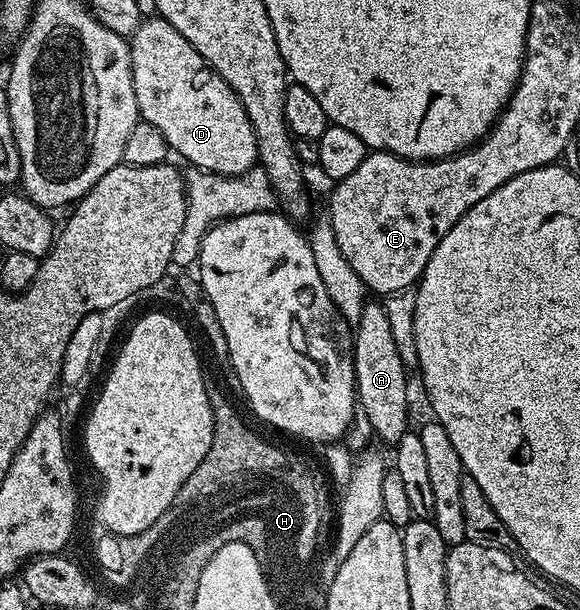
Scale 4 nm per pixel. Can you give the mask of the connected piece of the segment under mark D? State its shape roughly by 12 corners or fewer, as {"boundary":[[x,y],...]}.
{"boundary":[[163,18],[128,49],[140,120],[191,167],[241,176],[256,135]]}

